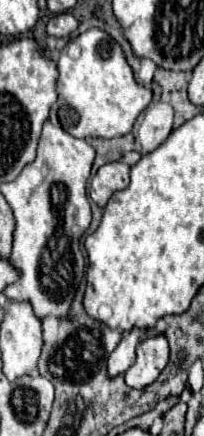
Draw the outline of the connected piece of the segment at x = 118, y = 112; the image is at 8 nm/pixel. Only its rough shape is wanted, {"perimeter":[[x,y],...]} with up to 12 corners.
{"perimeter":[[73,37],[57,69],[73,137],[127,135],[151,101],[119,43]]}

